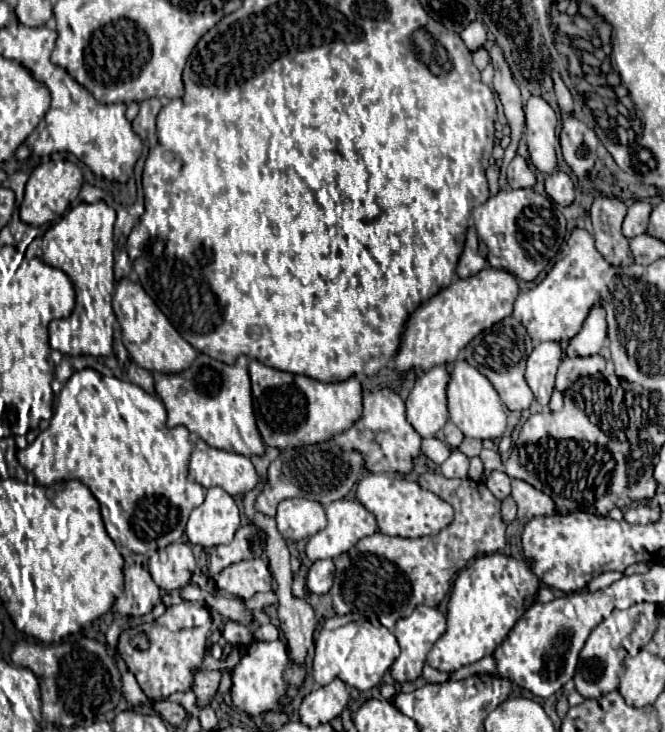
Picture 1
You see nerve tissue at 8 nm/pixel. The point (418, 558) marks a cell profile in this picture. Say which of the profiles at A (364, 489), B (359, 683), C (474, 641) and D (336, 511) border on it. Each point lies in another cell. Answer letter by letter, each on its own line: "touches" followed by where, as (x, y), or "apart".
A: touches (428, 534)
B: touches (342, 614)
C: touches (465, 567)
D: touches (359, 539)

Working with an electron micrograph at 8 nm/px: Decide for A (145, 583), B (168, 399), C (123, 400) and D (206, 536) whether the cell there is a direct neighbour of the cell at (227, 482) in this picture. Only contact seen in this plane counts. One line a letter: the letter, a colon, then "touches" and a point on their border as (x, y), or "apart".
A: apart
B: touches (222, 448)
C: touches (188, 468)
D: touches (223, 490)

